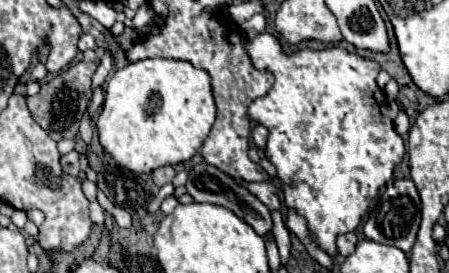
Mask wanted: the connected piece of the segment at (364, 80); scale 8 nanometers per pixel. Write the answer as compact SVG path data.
M260 33L254 39L248 39L246 51L258 71L270 71L274 75L272 89L262 99L250 103L248 115L270 131L264 153L278 171L278 179L282 181L284 189L284 203L286 207L292 207L302 217L306 217L314 241L330 257L334 257L336 237L350 233L360 225L370 201L392 177L394 167L406 153L404 139L394 131L394 123L388 117L386 95L376 85L380 65L340 47L324 51L306 49L294 55L286 55L280 49L278 39L270 33Z

